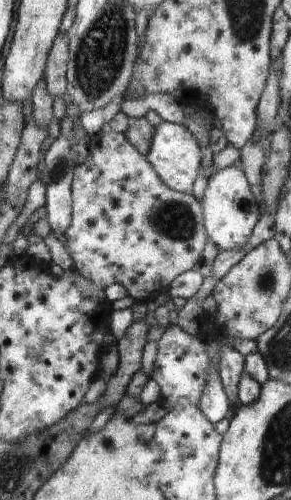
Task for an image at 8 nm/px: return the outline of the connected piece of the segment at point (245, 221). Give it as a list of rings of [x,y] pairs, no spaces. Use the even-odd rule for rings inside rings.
[[[235,165],[223,168],[208,178],[203,192],[205,229],[208,230],[210,241],[221,250],[231,251],[247,247],[257,221],[260,221],[259,205],[245,176],[246,174]]]

